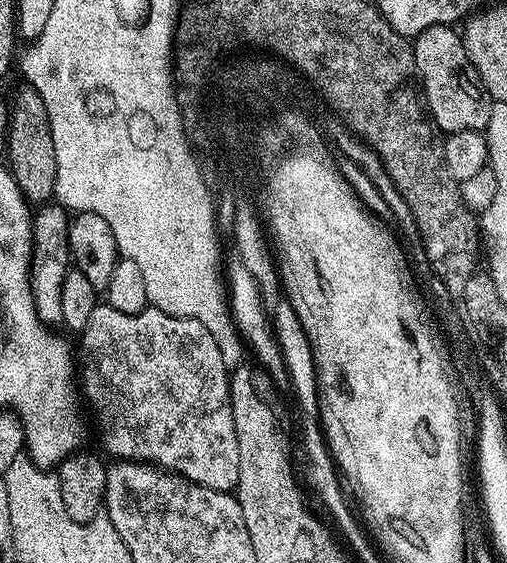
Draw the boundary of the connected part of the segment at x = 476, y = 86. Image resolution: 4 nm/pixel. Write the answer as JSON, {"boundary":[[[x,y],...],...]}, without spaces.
{"boundary":[[[449,25],[425,27],[413,38],[415,72],[421,82],[421,96],[425,108],[440,134],[486,130],[491,105],[477,71],[465,53],[463,39],[458,28]]]}

